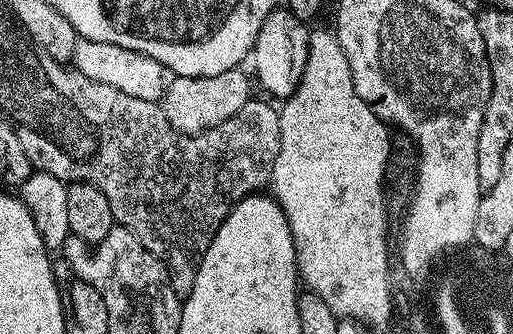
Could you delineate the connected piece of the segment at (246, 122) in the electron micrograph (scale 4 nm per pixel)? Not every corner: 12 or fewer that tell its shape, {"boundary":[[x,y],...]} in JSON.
{"boundary":[[52,64],[72,112],[134,156],[115,223],[180,300],[241,198],[270,181],[279,111],[179,134],[158,102]]}

